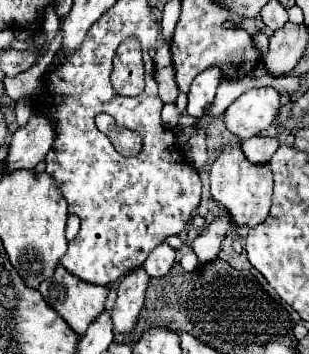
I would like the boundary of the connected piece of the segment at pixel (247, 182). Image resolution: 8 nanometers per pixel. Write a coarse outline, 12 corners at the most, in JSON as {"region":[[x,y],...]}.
{"region":[[231,140],[211,164],[211,198],[237,226],[267,218],[271,168]]}

